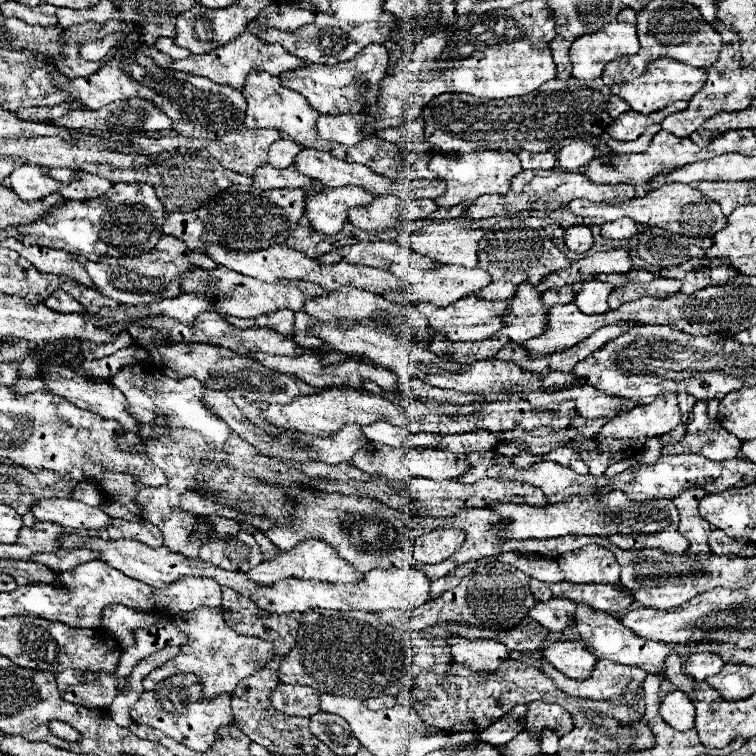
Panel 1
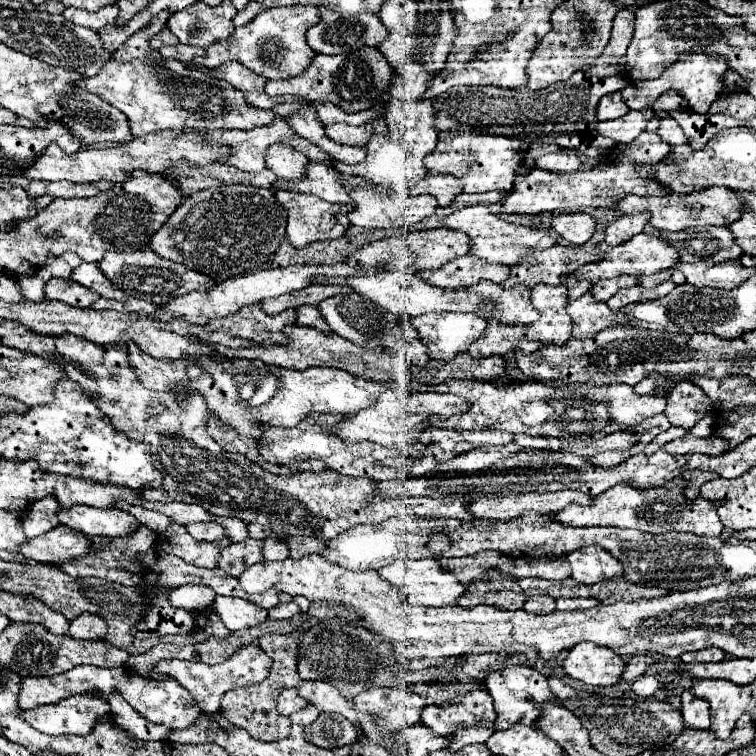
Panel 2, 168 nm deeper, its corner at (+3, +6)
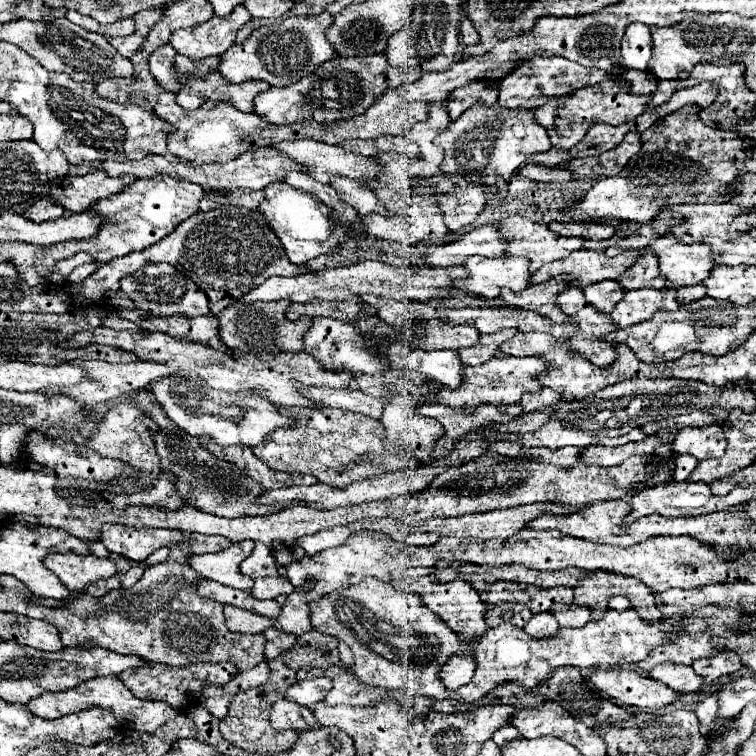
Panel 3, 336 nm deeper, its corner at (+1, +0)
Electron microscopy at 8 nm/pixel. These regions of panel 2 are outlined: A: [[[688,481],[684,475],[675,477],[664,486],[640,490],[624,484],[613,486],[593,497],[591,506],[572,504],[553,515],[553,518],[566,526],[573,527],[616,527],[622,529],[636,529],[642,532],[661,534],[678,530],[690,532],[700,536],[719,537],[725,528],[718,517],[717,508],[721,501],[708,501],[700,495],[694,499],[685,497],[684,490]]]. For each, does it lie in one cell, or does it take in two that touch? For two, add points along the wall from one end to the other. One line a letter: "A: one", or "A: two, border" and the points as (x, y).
A: one

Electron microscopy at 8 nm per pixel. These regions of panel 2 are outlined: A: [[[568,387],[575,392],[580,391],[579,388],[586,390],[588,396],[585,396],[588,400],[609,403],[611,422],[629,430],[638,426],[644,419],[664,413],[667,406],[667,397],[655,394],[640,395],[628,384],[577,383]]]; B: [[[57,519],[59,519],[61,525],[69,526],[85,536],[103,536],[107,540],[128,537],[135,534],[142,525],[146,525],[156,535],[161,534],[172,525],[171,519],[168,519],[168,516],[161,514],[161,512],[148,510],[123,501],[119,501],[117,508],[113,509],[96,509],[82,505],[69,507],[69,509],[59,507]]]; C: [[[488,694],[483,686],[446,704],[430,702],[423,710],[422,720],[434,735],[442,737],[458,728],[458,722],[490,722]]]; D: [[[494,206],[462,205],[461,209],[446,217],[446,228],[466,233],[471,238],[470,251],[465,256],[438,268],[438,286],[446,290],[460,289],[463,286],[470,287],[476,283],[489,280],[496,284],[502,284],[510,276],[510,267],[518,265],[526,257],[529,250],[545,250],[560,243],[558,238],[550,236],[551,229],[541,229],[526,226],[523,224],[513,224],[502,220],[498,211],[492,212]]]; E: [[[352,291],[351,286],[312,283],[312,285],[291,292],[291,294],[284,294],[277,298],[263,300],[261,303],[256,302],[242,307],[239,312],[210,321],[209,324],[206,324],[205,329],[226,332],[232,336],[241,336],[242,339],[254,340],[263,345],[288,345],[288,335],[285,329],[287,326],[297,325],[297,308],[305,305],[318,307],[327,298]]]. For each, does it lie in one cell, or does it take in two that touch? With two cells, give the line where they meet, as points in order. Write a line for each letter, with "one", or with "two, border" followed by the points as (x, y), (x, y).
A: one
B: two, border (117, 508), (127, 510), (143, 524)
C: one
D: two, border (468, 253), (487, 261), (506, 263), (510, 266)
E: two, border (261, 303), (260, 306), (271, 314), (288, 308), (295, 309)

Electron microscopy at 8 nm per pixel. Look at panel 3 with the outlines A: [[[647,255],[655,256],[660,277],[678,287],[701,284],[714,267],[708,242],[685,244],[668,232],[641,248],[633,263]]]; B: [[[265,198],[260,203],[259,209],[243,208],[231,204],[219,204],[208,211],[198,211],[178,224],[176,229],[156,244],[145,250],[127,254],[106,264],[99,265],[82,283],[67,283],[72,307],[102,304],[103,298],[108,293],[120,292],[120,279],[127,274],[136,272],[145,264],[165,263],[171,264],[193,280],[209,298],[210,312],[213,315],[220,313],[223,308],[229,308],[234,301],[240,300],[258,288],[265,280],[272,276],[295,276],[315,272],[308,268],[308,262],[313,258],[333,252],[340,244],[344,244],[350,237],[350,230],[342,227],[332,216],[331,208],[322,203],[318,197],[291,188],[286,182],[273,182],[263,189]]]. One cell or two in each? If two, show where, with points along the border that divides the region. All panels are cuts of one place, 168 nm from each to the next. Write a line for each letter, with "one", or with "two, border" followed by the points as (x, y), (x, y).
A: one
B: two, border (259, 209), (270, 224), (287, 257), (295, 264), (306, 263)

